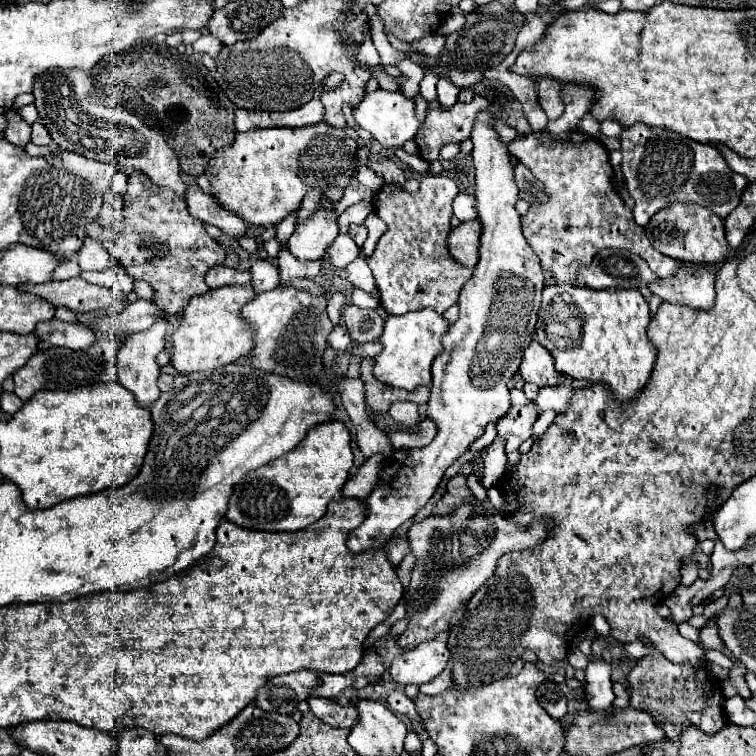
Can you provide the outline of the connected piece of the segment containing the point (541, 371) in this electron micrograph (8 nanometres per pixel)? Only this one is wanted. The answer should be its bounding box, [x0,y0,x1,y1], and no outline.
[518,340,564,388]

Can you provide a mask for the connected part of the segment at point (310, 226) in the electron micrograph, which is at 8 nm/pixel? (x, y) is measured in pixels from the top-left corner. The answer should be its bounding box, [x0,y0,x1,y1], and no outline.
[288,198,338,260]

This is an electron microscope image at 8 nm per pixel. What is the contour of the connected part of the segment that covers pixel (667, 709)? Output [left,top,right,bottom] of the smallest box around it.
[626,652,728,738]

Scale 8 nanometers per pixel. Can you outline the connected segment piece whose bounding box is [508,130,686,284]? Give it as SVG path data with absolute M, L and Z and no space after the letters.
M576 130L556 134L556 136L550 132L532 132L528 136L518 136L514 142L508 144L508 150L512 156L516 156L522 164L526 164L532 170L532 174L544 184L544 190L548 192L548 208L542 210L538 206L536 210L528 210L528 214L522 216L522 228L524 228L524 236L526 236L528 244L538 254L542 268L550 270L554 274L556 282L576 284L576 268L580 264L586 264L588 260L592 260L592 256L604 248L630 250L634 254L642 256L658 278L674 276L674 272L678 272L678 268L686 266L678 260L672 260L672 258L656 252L656 248L652 248L652 244L644 236L644 230L634 224L632 210L626 208L626 204L622 202L618 192L612 188L612 166L608 160L608 150L596 138L590 138Z

